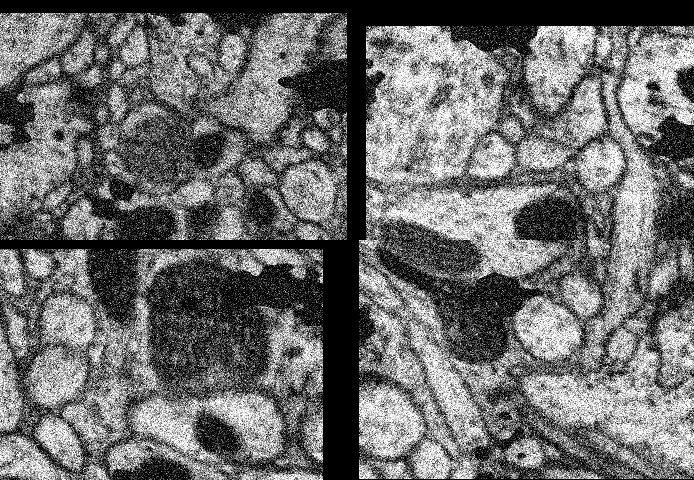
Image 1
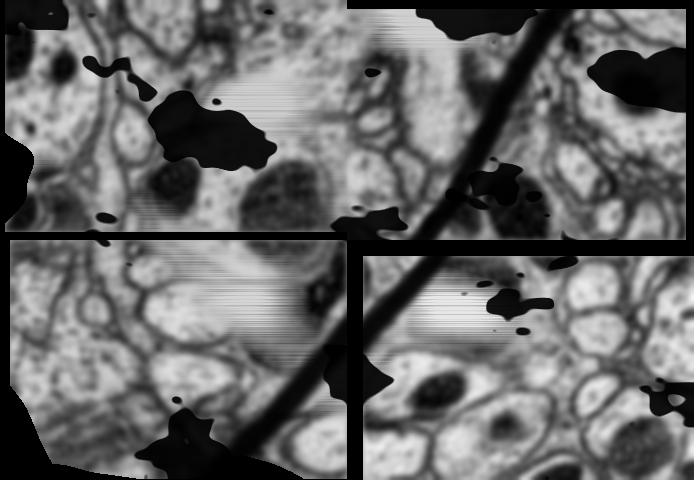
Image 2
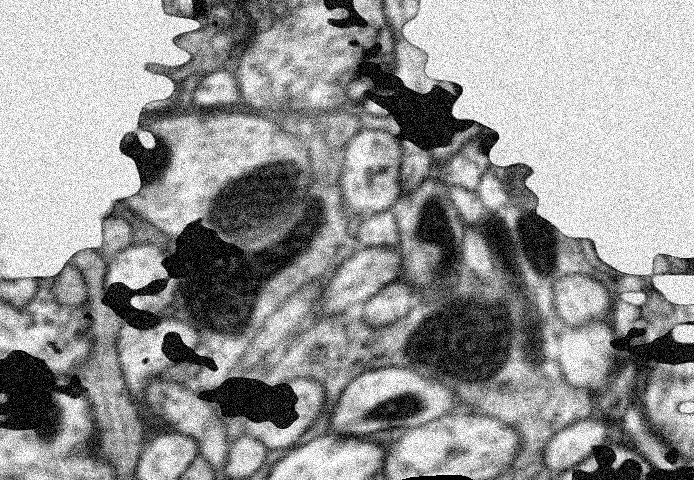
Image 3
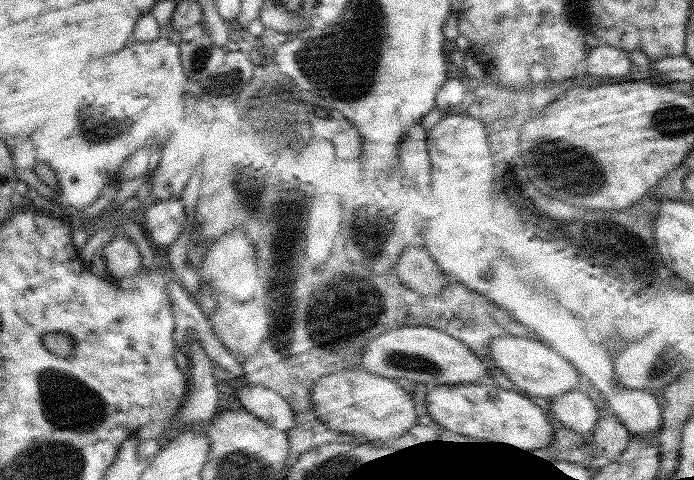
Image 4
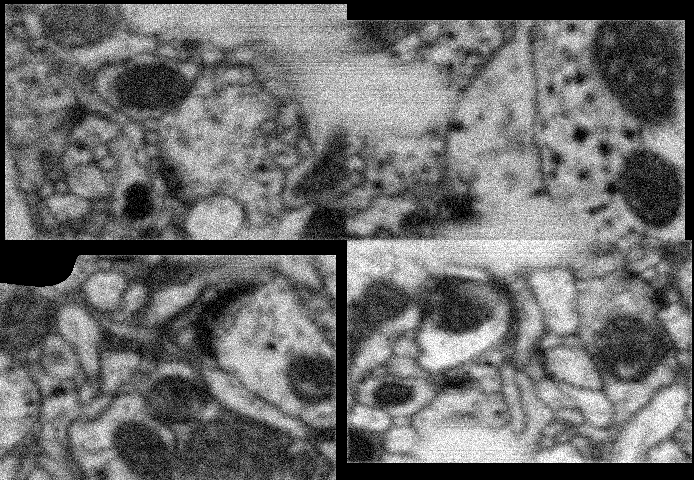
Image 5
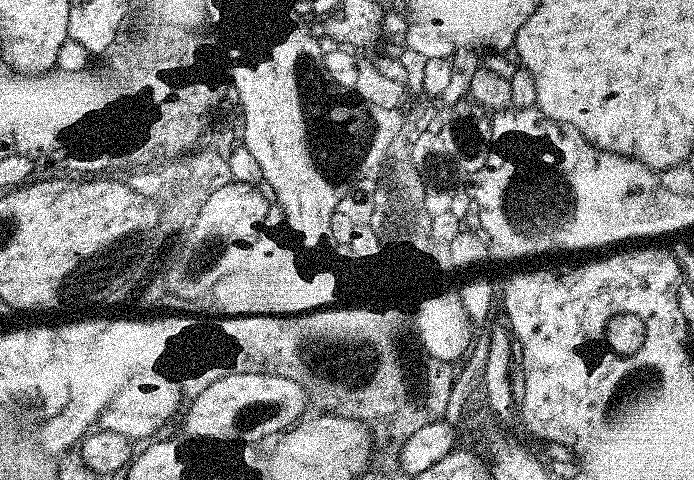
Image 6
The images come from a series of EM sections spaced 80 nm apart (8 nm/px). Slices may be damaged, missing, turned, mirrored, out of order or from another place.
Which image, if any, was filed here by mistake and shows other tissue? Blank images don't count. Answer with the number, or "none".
5

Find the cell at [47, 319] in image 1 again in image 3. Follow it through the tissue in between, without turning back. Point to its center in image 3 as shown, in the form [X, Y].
[576, 298]

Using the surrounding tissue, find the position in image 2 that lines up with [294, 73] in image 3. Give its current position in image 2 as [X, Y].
[297, 73]

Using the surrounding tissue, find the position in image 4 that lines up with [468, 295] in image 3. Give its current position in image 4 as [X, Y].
[337, 255]

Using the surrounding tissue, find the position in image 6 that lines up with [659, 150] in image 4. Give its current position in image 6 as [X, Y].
[7, 269]

